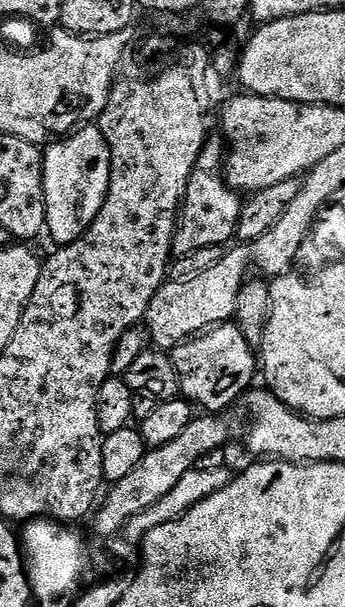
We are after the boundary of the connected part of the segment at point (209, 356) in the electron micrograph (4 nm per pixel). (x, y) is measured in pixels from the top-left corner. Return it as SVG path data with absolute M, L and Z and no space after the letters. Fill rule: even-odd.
M220 324L202 334L194 335L170 351L173 368L177 368L182 397L196 407L204 406L207 412L227 412L235 401L252 389L251 381L257 378L257 354L241 336L238 326Z

